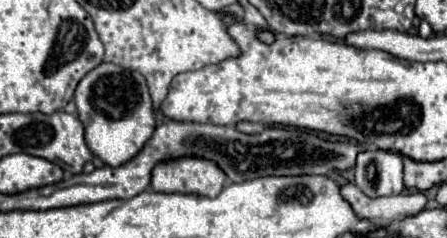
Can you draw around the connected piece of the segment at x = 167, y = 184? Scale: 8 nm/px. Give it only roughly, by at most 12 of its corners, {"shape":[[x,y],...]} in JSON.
{"shape":[[177,159],[153,169],[157,193],[201,195],[205,159]]}

